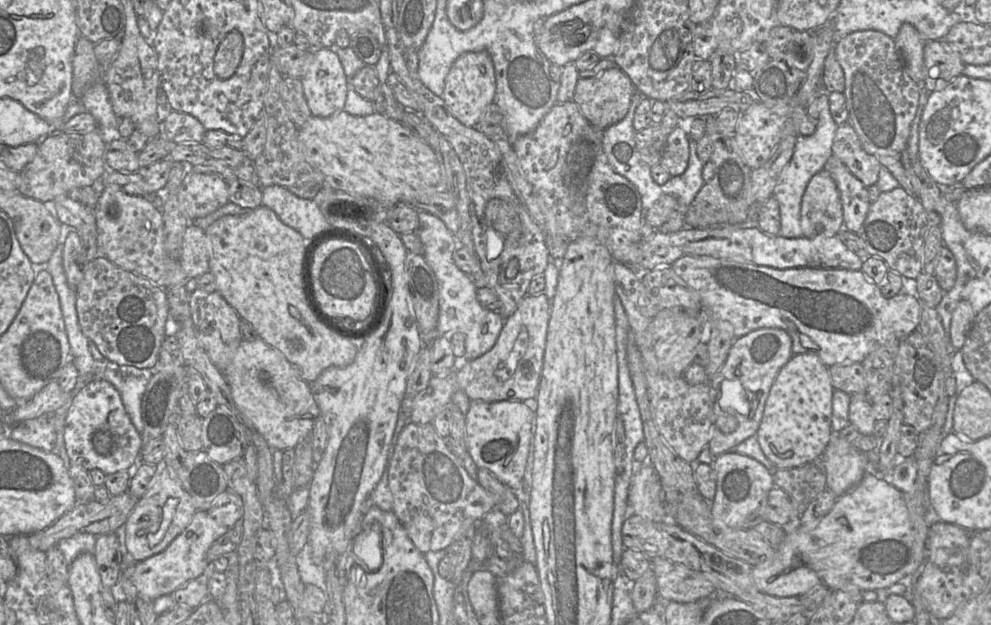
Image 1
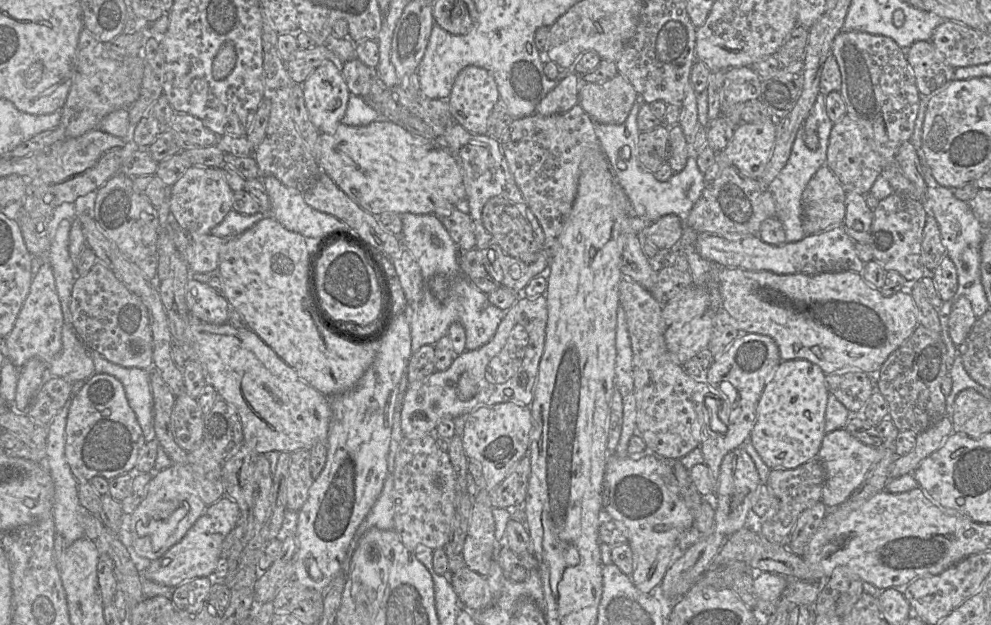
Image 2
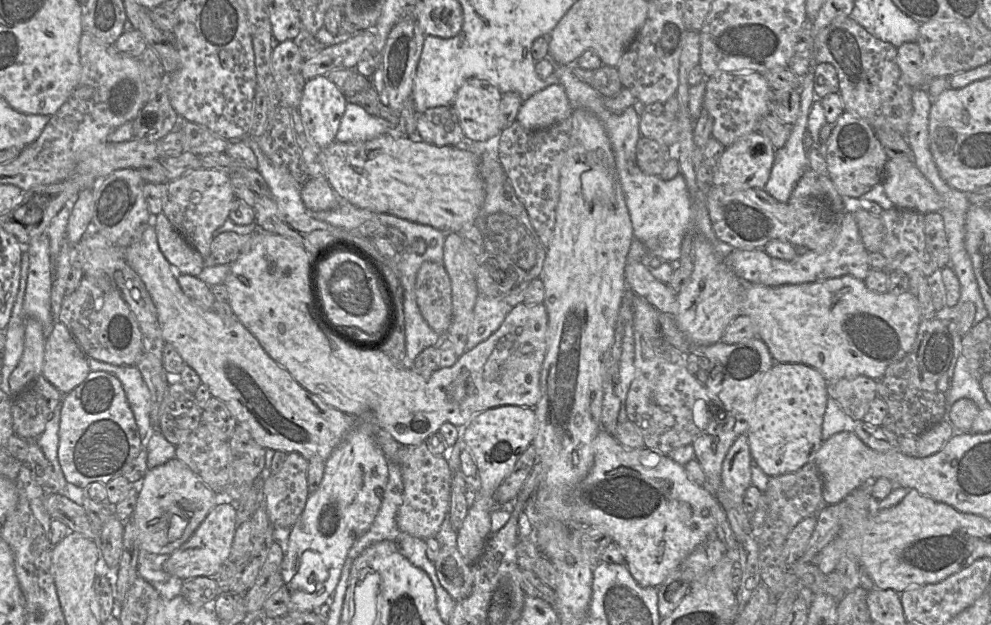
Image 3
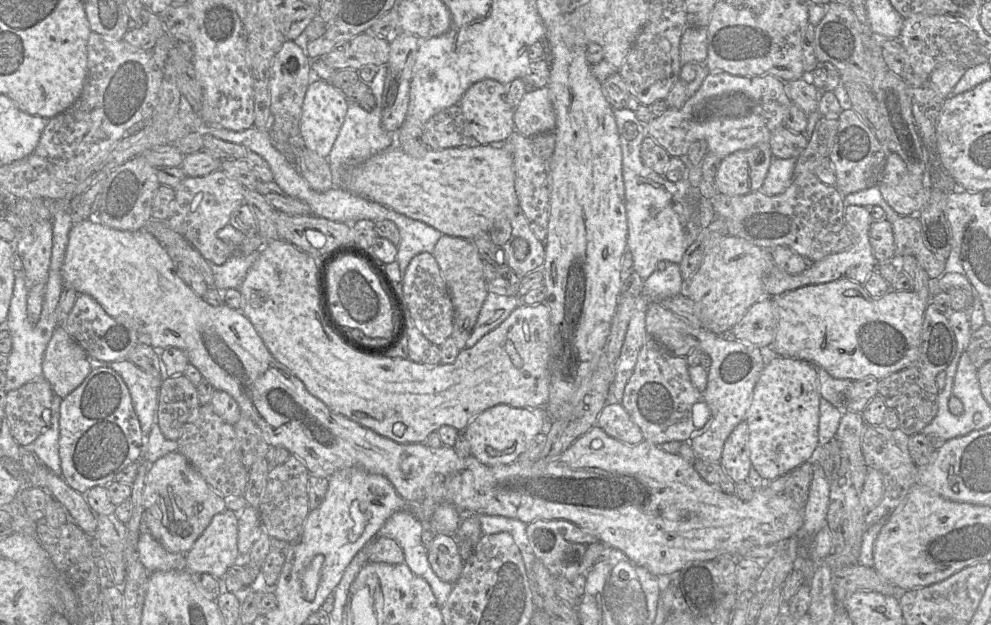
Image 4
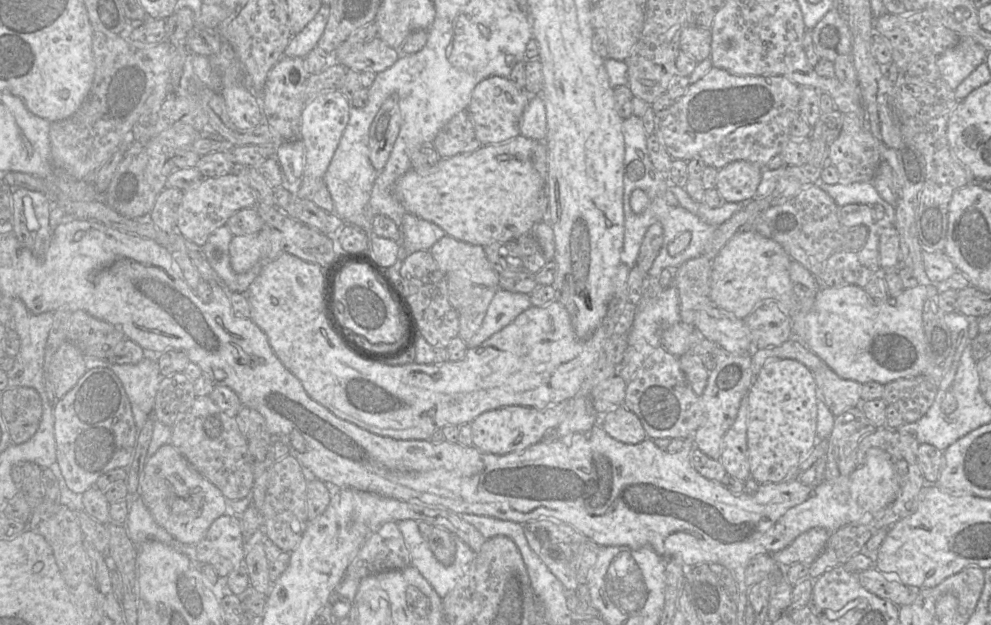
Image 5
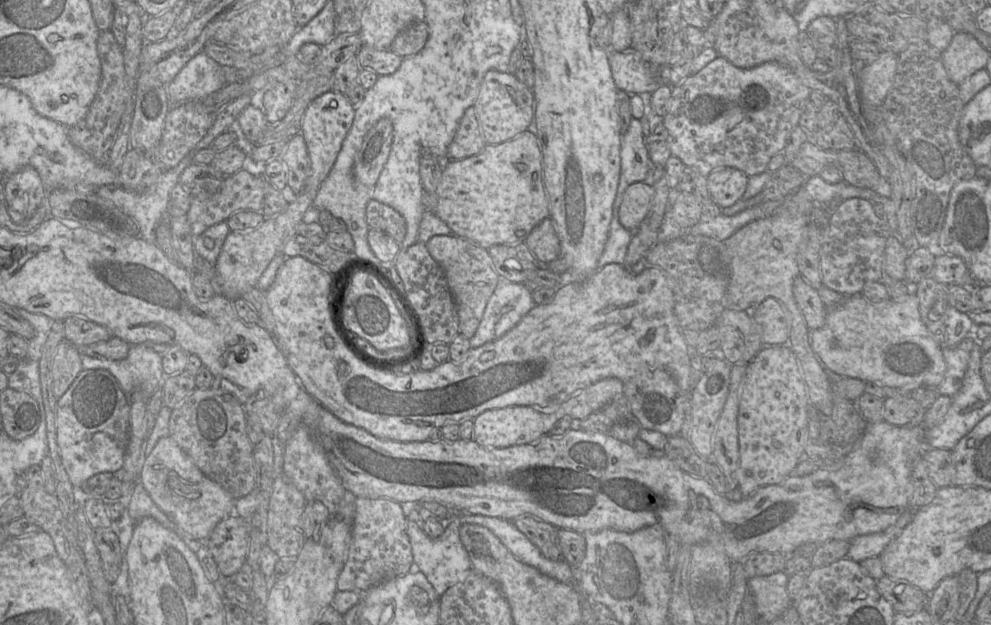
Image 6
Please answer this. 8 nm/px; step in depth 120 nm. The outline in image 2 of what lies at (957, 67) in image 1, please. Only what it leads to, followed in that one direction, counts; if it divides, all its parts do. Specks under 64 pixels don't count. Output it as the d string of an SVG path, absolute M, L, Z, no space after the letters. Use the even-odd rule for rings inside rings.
M918 41L912 44L906 50L906 59L915 76L917 89L922 95L931 95L954 79L955 69L945 62L943 54L936 49L931 41Z

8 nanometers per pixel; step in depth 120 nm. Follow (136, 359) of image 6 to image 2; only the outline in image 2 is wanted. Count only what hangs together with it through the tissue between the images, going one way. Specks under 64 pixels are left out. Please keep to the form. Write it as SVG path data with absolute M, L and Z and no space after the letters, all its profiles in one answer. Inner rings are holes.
M89 351L95 372L111 375L123 385L128 404L137 418L145 442L156 439L153 427L153 398L149 370L122 367L109 362L96 351Z

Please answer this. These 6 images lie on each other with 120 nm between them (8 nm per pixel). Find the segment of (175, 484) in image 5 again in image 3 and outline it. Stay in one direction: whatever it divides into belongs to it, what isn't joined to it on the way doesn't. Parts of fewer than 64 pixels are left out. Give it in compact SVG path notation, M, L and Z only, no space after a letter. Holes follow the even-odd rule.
M176 457L165 464L148 469L133 513L140 550L170 555L193 535L216 505L215 498L216 493Z

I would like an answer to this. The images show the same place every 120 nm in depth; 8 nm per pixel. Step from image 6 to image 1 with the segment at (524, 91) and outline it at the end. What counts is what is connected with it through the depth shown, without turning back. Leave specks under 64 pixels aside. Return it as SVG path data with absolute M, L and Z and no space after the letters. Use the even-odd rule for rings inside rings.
M487 51L465 52L451 66L446 79L442 99L453 116L463 125L474 127L487 108L494 102L496 94L495 70Z

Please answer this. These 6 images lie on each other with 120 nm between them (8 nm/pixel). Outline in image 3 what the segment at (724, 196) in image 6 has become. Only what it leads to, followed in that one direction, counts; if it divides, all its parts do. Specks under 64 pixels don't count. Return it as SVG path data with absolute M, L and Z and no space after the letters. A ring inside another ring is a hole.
M758 131L742 136L725 148L713 170L713 185L730 186L733 189L763 189L770 176L776 151L770 140Z

